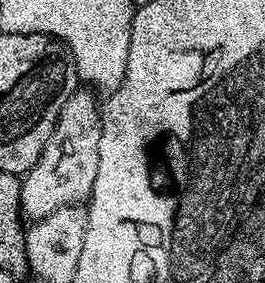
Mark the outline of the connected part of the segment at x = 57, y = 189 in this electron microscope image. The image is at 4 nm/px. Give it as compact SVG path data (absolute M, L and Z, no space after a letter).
M78 89L63 105L39 161L21 179L21 209L26 220L36 221L55 213L55 209L82 204L93 194L101 136L101 107L96 97L92 90Z

